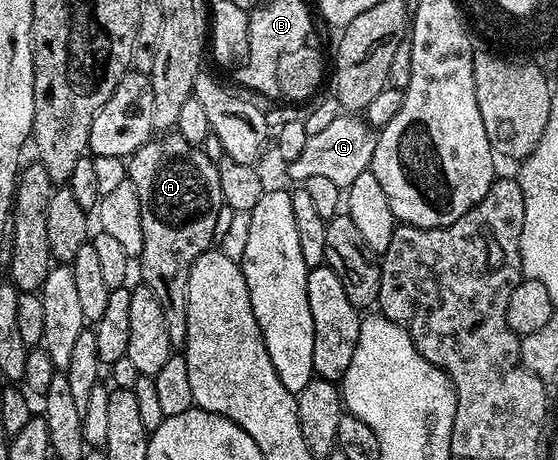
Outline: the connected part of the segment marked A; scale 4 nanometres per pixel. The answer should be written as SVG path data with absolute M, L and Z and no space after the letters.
M168 131L153 136L126 161L126 180L134 183L138 207L142 211L139 280L158 295L162 315L166 315L166 332L176 347L188 340L190 267L194 267L198 255L213 248L222 221L220 209L225 208L222 183L218 183L218 164L204 151L201 146L189 143L181 133Z

